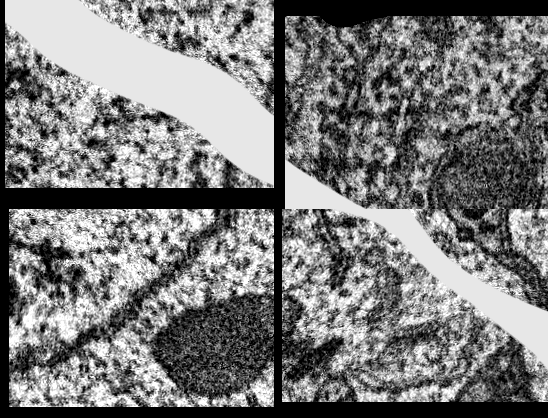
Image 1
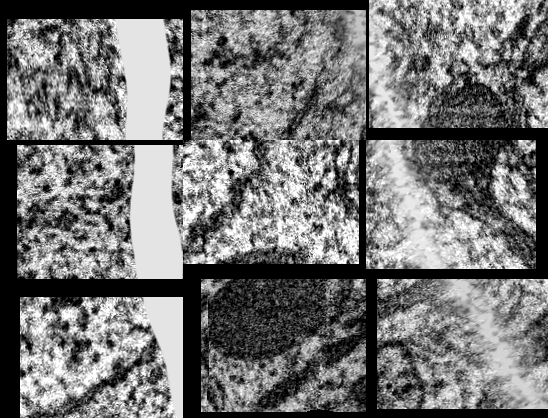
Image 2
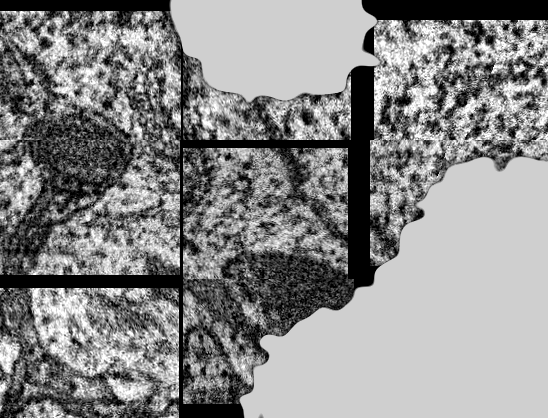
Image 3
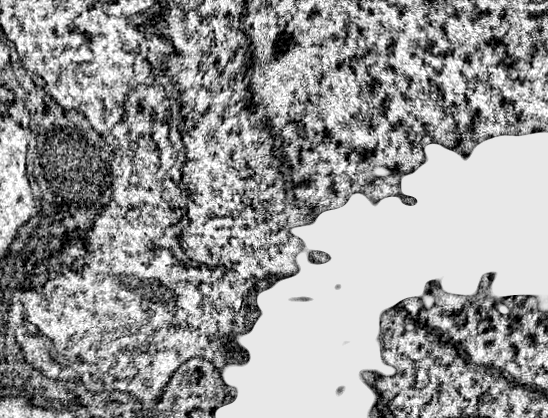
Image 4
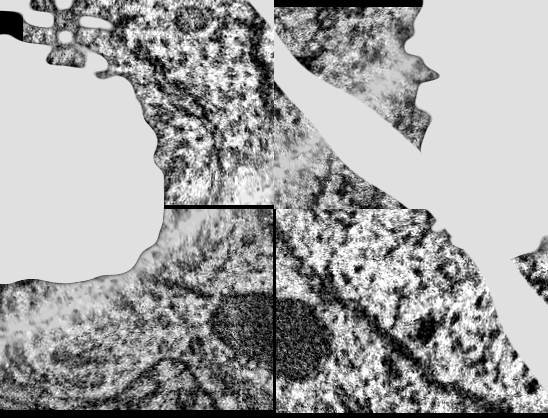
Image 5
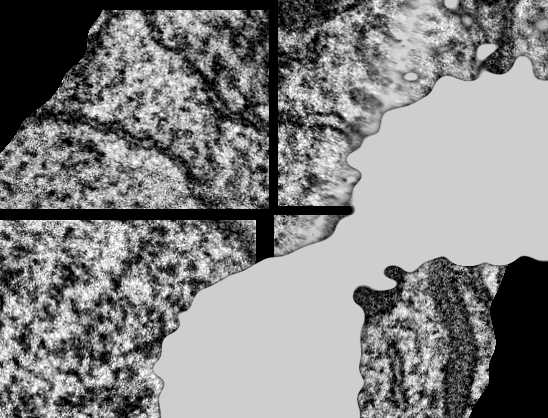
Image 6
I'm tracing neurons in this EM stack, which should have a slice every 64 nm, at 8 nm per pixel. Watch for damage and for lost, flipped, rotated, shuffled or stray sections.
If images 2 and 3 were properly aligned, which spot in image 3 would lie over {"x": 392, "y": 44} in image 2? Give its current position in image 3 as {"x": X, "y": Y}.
{"x": 169, "y": 81}

